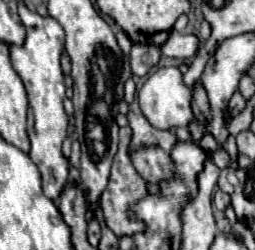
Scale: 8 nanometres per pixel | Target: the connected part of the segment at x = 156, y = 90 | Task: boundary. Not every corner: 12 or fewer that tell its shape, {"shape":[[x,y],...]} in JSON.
{"shape":[[179,68],[155,70],[137,92],[161,130],[187,126],[189,86]]}

